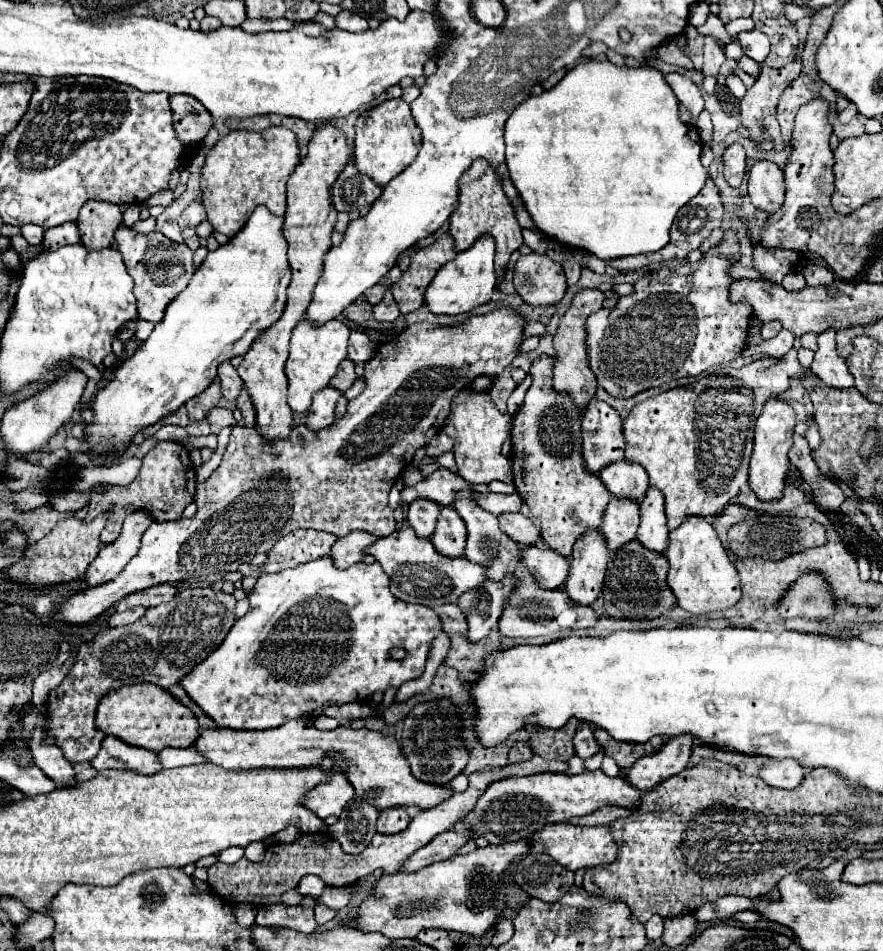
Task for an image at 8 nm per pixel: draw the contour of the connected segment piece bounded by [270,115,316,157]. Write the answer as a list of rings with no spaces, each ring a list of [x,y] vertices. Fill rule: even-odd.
[[[270,115],[270,121],[272,121],[272,125],[282,125],[282,127],[288,127],[296,133],[298,143],[300,143],[300,155],[304,157],[306,155],[306,145],[310,141],[312,133],[316,131],[316,123],[294,119],[294,117],[276,117],[276,115]]]

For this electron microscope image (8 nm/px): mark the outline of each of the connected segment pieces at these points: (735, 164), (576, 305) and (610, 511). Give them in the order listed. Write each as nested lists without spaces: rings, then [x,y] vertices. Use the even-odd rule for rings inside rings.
[[[734,143],[724,151],[724,179],[732,187],[740,187],[746,175],[746,153],[742,145]]]
[[[580,289],[572,301],[572,307],[566,311],[566,315],[562,317],[558,331],[554,335],[554,379],[552,379],[552,387],[558,393],[566,393],[572,403],[576,403],[576,407],[580,411],[584,411],[588,407],[588,403],[594,399],[596,395],[596,377],[588,367],[588,359],[586,359],[586,329],[584,323],[588,319],[590,313],[602,309],[602,301],[604,301],[604,293],[598,289]]]
[[[610,499],[604,511],[604,523],[600,533],[604,533],[610,551],[618,551],[626,541],[636,539],[636,529],[640,525],[640,507],[630,499]]]

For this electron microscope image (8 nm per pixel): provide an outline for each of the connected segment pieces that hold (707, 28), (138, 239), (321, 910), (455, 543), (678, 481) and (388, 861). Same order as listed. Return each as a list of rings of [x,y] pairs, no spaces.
[[[710,15],[704,25],[697,27],[697,31],[700,35],[714,35],[714,37],[718,37],[724,45],[728,45],[732,41],[738,41],[738,37],[732,37],[732,35],[728,35],[724,31],[724,25],[722,25],[722,21],[716,15]]]
[[[128,227],[116,231],[118,251],[124,257],[128,273],[134,279],[134,295],[138,299],[138,317],[150,323],[158,323],[164,317],[168,303],[186,289],[190,277],[194,275],[192,251],[186,243],[174,243],[162,233],[140,235]]]
[[[316,905],[314,907],[315,919],[319,926],[322,926],[336,917],[337,910],[330,909],[326,905]]]
[[[452,507],[440,509],[438,525],[432,535],[432,545],[446,557],[462,557],[466,545],[466,531],[464,521]]]
[[[792,349],[782,359],[758,359],[742,369],[732,371],[732,375],[724,377],[708,377],[698,381],[694,387],[678,387],[666,393],[658,393],[642,403],[638,403],[626,421],[622,423],[624,439],[626,439],[626,461],[638,463],[646,469],[650,477],[650,487],[656,487],[664,493],[666,499],[666,517],[668,529],[680,527],[680,523],[690,517],[716,517],[722,515],[726,505],[734,501],[740,493],[740,487],[748,481],[748,463],[754,447],[754,425],[762,413],[764,403],[770,397],[784,393],[792,381],[810,379],[818,383],[816,375],[808,373],[800,367],[796,359],[796,351]]]
[[[534,755],[530,761],[506,765],[506,767],[490,767],[484,771],[476,771],[468,775],[468,789],[464,793],[454,793],[448,801],[420,811],[416,817],[412,817],[410,825],[402,833],[394,835],[382,835],[376,833],[372,843],[362,851],[360,855],[348,855],[342,851],[340,843],[332,839],[328,833],[312,833],[312,835],[300,835],[294,843],[274,843],[266,849],[266,857],[262,863],[252,863],[246,857],[242,857],[234,865],[226,863],[216,863],[208,867],[208,887],[226,899],[230,905],[234,903],[250,903],[250,905],[278,905],[282,903],[282,895],[288,893],[290,889],[296,889],[300,885],[300,879],[304,875],[318,875],[326,885],[330,887],[346,887],[356,883],[360,877],[366,877],[374,873],[376,869],[382,869],[384,873],[396,873],[400,869],[400,863],[408,859],[408,855],[414,855],[420,847],[428,845],[438,833],[452,829],[458,821],[462,821],[472,807],[476,805],[476,799],[494,783],[500,779],[508,777],[526,777],[526,775],[536,775],[536,773],[564,773],[566,763],[562,761],[546,761],[538,755]]]

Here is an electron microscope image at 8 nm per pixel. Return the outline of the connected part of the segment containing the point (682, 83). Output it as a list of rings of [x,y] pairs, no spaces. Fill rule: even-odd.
[[[668,73],[668,75],[664,75],[664,79],[666,79],[666,83],[672,87],[674,95],[678,97],[678,101],[680,101],[694,117],[698,117],[698,115],[702,113],[702,109],[704,109],[704,97],[702,97],[698,85],[694,85],[688,77],[684,77],[684,75],[680,75],[680,73]]]

